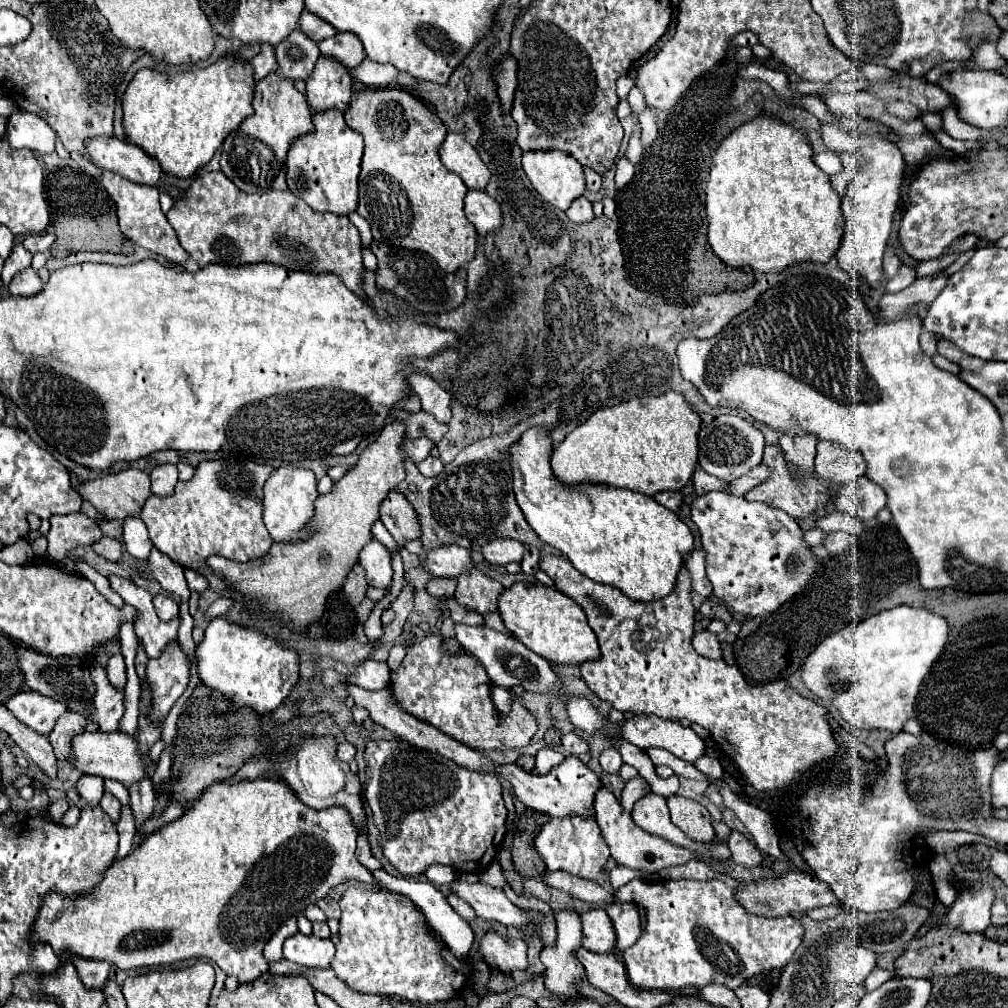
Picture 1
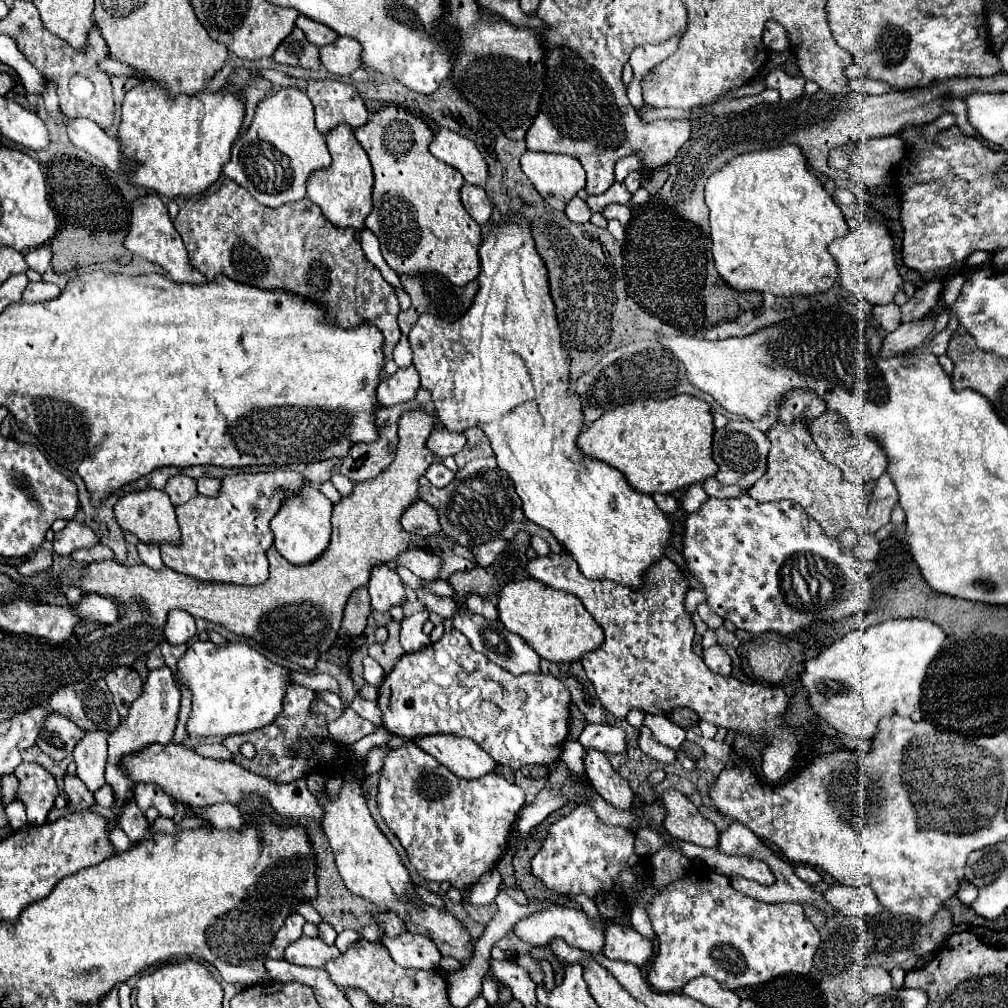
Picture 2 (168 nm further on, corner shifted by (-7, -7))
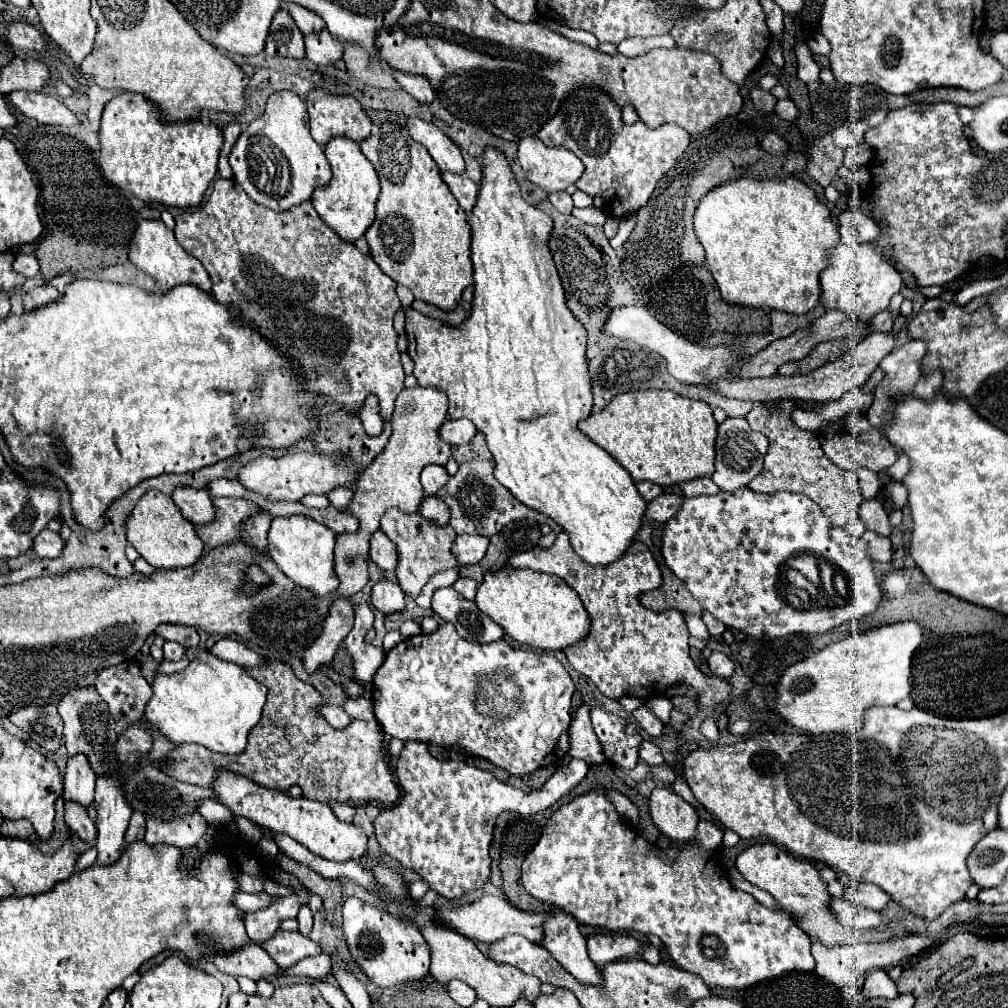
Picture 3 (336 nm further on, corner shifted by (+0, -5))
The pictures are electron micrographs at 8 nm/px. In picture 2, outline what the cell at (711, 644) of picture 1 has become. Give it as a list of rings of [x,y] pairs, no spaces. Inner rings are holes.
[[[721,646],[707,648],[705,654],[703,654],[703,660],[717,674],[721,674],[721,676],[729,676],[731,674],[731,658]]]

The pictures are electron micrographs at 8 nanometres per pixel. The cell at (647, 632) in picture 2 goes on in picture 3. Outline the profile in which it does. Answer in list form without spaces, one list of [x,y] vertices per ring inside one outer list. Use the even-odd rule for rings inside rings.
[[[560,532],[550,548],[532,548],[520,552],[510,560],[510,566],[556,574],[578,592],[580,600],[584,602],[584,608],[592,618],[592,628],[588,638],[564,650],[564,654],[570,666],[576,672],[584,672],[606,698],[658,698],[666,694],[666,688],[684,682],[698,692],[698,708],[706,716],[710,716],[716,704],[720,704],[732,694],[732,684],[728,680],[718,676],[706,676],[690,658],[688,628],[682,612],[654,612],[640,604],[642,592],[654,590],[662,584],[660,568],[642,542],[634,542],[628,548],[628,554],[624,554],[612,566],[594,568],[574,554],[568,536]]]

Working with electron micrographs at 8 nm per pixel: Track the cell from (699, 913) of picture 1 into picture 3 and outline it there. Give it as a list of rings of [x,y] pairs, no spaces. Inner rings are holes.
[[[588,792],[550,816],[538,844],[524,858],[522,884],[536,900],[562,906],[582,924],[606,926],[613,932],[632,929],[656,934],[676,966],[700,974],[712,988],[742,990],[786,972],[814,970],[810,938],[792,922],[790,914],[770,910],[752,894],[730,884],[727,872],[713,857],[722,844],[720,826],[710,820],[700,820],[696,838],[700,838],[700,846],[660,850],[658,845],[646,842],[628,826],[604,794]]]

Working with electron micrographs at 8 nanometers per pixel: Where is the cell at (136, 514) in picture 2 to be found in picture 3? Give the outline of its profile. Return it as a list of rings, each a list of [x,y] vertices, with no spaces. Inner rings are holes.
[[[150,490],[140,498],[126,520],[126,536],[136,552],[156,568],[186,568],[202,556],[202,540],[198,540],[194,524],[184,520],[172,498],[160,490]]]

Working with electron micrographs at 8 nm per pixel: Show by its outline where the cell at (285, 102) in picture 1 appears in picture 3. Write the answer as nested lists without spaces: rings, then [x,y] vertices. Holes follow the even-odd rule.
[[[290,90],[274,92],[266,102],[266,112],[242,130],[230,152],[234,180],[246,194],[272,210],[288,210],[308,200],[314,188],[330,182],[332,172],[322,146],[314,142],[308,128],[308,112],[302,98]]]

